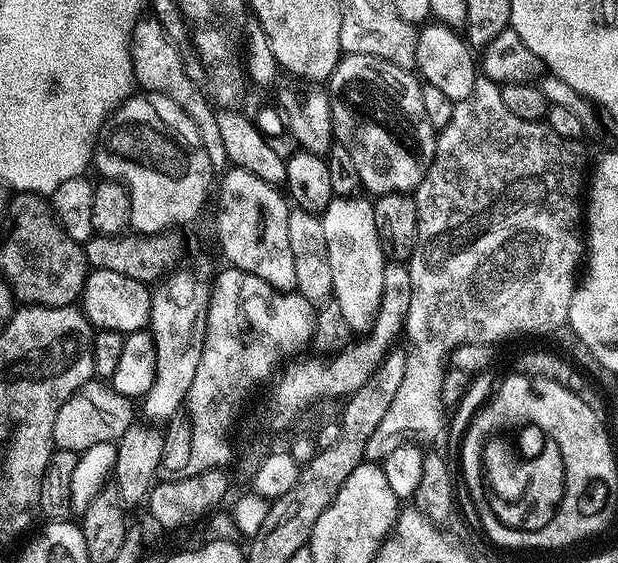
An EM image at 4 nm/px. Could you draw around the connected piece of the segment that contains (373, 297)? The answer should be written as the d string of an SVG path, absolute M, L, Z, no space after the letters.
M364 195L333 196L332 202L325 207L320 217L322 232L326 235L326 251L330 255L330 276L334 279L332 297L338 303L338 307L342 307L342 316L356 335L367 334L378 315L378 307L382 303L382 279L386 264L382 243L378 239L378 227L374 227L374 204L367 199L369 200Z

